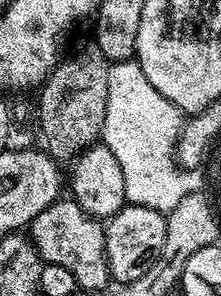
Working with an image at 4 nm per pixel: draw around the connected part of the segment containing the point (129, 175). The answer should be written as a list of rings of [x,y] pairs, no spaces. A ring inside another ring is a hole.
[[[136,60],[110,65],[106,122],[100,137],[104,146],[115,152],[115,160],[119,160],[123,168],[128,205],[168,212],[187,195],[202,189],[197,170],[187,170],[175,164],[177,137],[181,135],[182,125],[183,111],[154,88]]]

